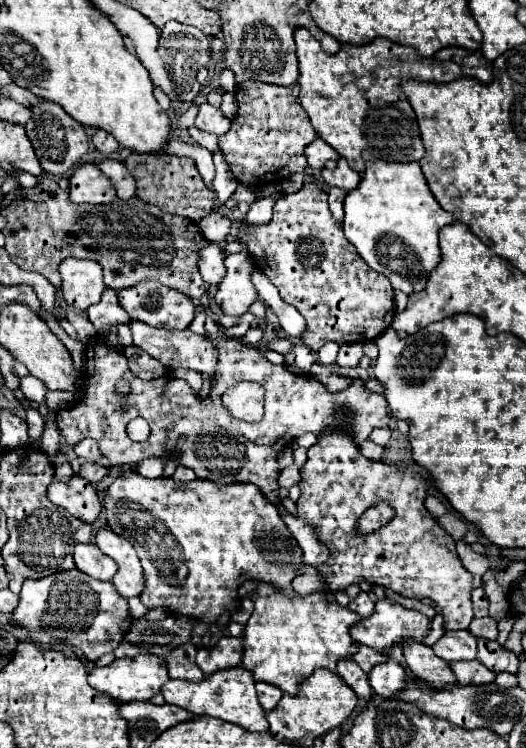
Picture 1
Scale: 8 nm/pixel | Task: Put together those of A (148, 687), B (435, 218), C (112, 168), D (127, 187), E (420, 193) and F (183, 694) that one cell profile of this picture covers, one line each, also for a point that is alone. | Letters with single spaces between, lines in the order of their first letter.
A
B E
C D
F

